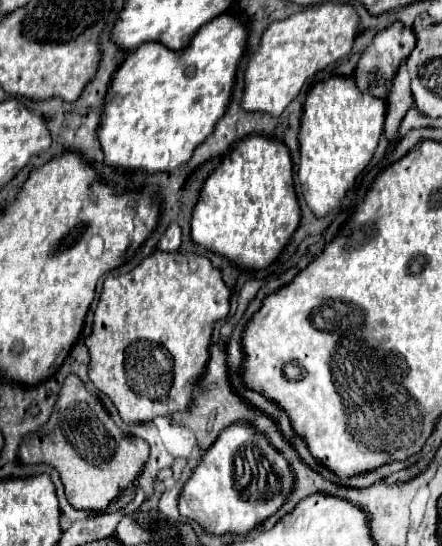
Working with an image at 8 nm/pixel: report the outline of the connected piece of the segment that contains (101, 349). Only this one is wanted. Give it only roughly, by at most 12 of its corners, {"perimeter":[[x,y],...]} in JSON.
{"perimeter":[[155,250],[105,280],[89,378],[123,422],[189,410],[221,272]]}

